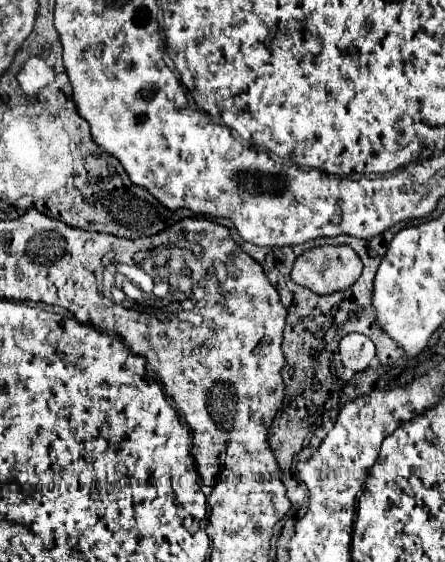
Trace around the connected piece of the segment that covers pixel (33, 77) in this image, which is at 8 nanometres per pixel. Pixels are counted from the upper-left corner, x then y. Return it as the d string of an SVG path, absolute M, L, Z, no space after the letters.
M41 56L27 58L23 62L23 66L19 68L19 72L17 72L19 88L23 90L23 94L29 100L35 100L37 94L53 82L53 78L55 78L53 66L45 58L41 58Z

